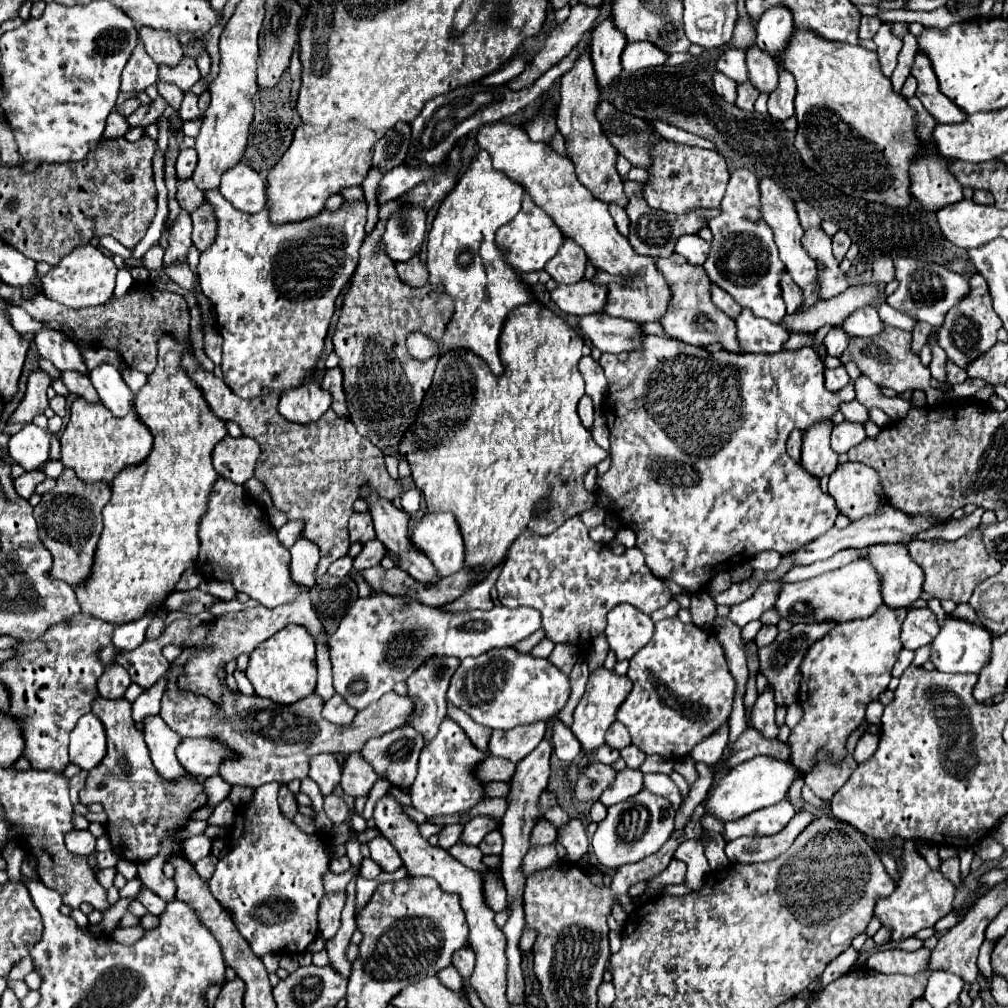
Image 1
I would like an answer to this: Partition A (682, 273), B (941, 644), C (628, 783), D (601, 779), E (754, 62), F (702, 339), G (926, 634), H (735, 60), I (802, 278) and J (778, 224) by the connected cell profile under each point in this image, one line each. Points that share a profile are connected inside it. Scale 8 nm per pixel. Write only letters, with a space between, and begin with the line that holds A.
A F
B
C
D
E
G
H
I J

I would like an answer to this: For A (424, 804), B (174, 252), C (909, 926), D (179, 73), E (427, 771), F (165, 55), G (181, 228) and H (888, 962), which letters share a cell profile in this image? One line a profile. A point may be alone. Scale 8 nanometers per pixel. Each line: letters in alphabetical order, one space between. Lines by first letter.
A E
B G
C
D
F
H

